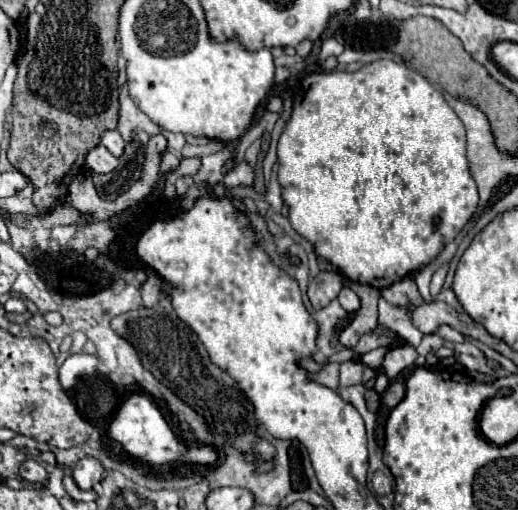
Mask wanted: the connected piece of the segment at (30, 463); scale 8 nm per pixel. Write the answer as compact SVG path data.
M25 460L25 462L21 464L19 474L21 474L23 480L27 480L27 482L41 482L41 484L47 482L47 478L49 478L47 470L45 470L39 462L35 462L35 460Z

